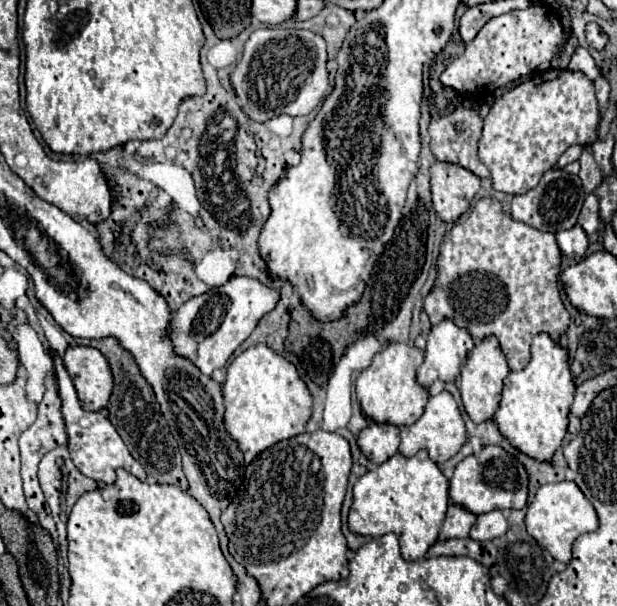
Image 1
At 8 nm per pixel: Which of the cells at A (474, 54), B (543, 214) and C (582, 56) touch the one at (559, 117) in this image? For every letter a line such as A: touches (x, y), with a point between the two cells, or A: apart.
A: touches (527, 77)
B: touches (537, 184)
C: touches (583, 73)

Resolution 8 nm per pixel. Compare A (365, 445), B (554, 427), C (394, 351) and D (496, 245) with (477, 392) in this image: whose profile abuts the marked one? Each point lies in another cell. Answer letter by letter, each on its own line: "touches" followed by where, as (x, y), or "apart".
A: apart
B: touches (500, 395)
C: apart
D: touches (499, 347)

